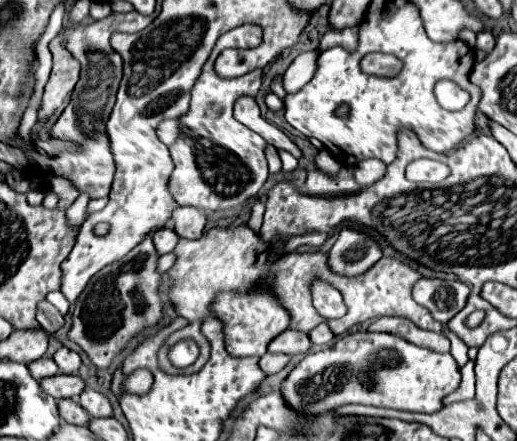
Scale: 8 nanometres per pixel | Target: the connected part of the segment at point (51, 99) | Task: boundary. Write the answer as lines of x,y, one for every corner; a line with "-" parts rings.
56,36
50,42
50,52
52,52
52,74
44,88
42,110
38,112
40,120
56,112
56,108
66,100
66,96
72,94
80,76
80,62
66,50
60,36

